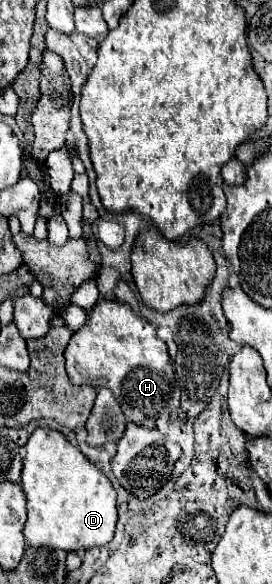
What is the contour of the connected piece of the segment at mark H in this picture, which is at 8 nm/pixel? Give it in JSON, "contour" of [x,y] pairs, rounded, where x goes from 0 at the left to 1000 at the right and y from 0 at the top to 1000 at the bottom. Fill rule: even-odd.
{"contour":[[[368,512],[368,519],[324,533],[316,553],[265,574],[235,611],[265,656],[397,663],[485,724],[559,731],[588,707],[662,697],[662,663],[610,587],[574,577],[566,557],[507,543],[456,515]]]}

